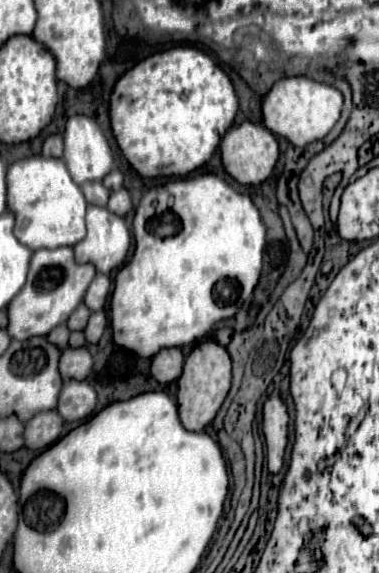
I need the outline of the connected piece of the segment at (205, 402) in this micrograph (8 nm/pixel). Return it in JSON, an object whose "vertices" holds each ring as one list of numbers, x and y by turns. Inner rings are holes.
{"vertices":[[203,341,193,347,189,357,185,359,183,375,179,377,177,389,177,403,179,403,179,417,185,429,189,431,203,431,217,415,219,407,223,405,231,387,231,359,225,347,217,341]]}

